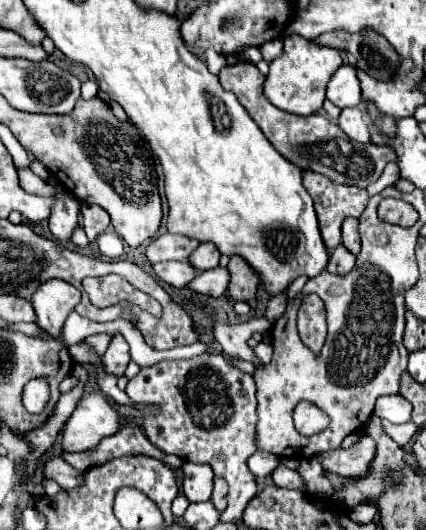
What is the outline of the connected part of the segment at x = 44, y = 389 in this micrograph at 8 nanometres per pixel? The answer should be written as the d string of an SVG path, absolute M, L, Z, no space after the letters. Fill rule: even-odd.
M45 377L31 379L23 387L23 405L29 413L41 413L49 403L49 381Z

